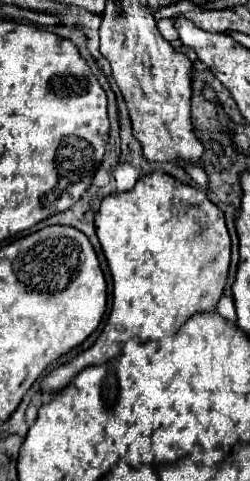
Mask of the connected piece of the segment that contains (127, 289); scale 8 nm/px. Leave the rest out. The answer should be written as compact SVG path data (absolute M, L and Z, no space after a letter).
M162 171L140 177L132 191L108 195L94 223L112 275L112 311L106 327L90 349L44 377L40 387L42 393L48 395L62 391L86 367L120 357L128 345L162 343L178 333L192 315L216 311L216 303L228 279L230 235L224 213L206 193Z

